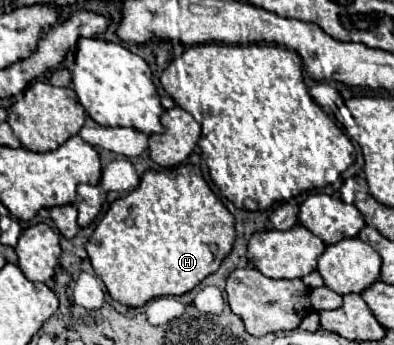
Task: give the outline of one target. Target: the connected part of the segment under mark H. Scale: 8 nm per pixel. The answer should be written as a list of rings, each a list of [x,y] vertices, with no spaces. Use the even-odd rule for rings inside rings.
[[[180,164],[162,172],[144,172],[136,190],[110,204],[108,212],[90,236],[86,252],[94,272],[106,284],[112,300],[130,308],[138,308],[152,298],[180,296],[196,288],[206,276],[220,268],[222,260],[232,250],[234,238],[234,216],[210,190],[202,178],[202,170],[194,164]]]

